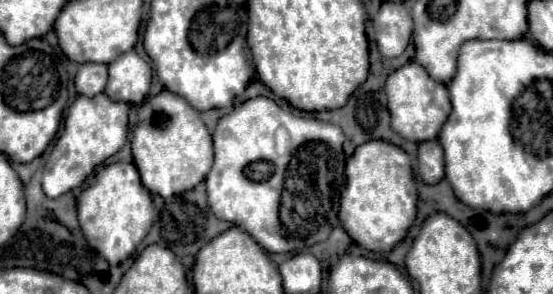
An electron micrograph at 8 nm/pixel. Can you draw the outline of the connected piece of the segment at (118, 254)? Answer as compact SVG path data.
M111 163L105 165L103 169L99 169L95 173L95 177L91 179L91 183L81 191L81 195L77 197L77 219L81 225L81 231L87 239L87 243L111 265L119 265L121 261L125 261L127 257L131 257L135 253L135 247L141 243L141 239L149 233L151 223L153 223L153 201L149 197L151 193L145 191L137 167L133 163Z

